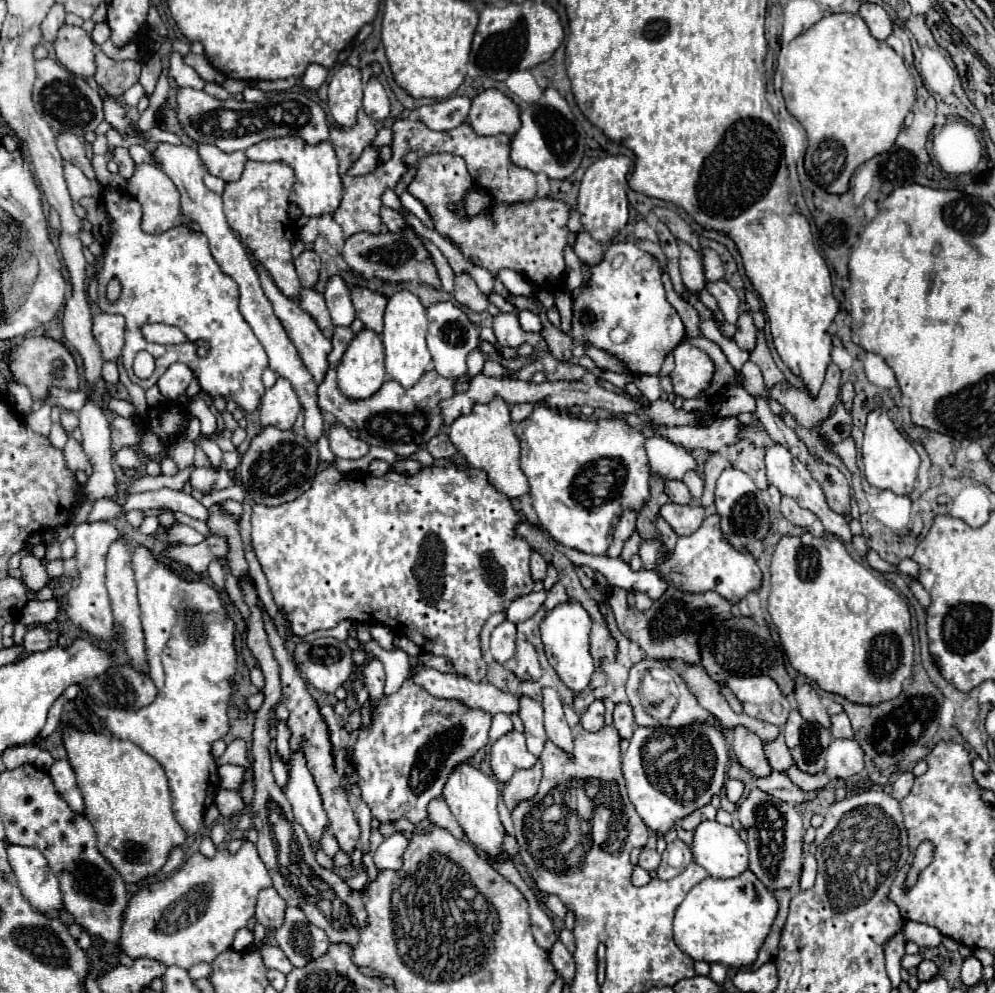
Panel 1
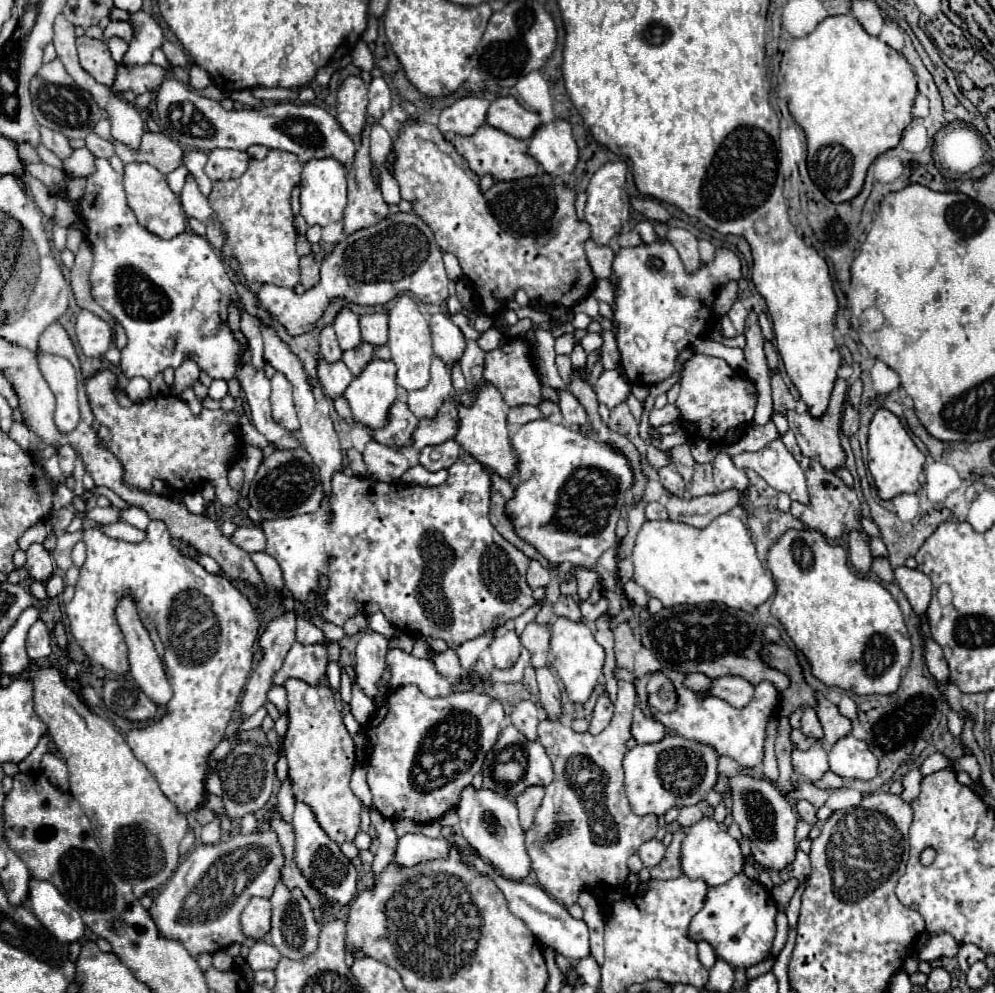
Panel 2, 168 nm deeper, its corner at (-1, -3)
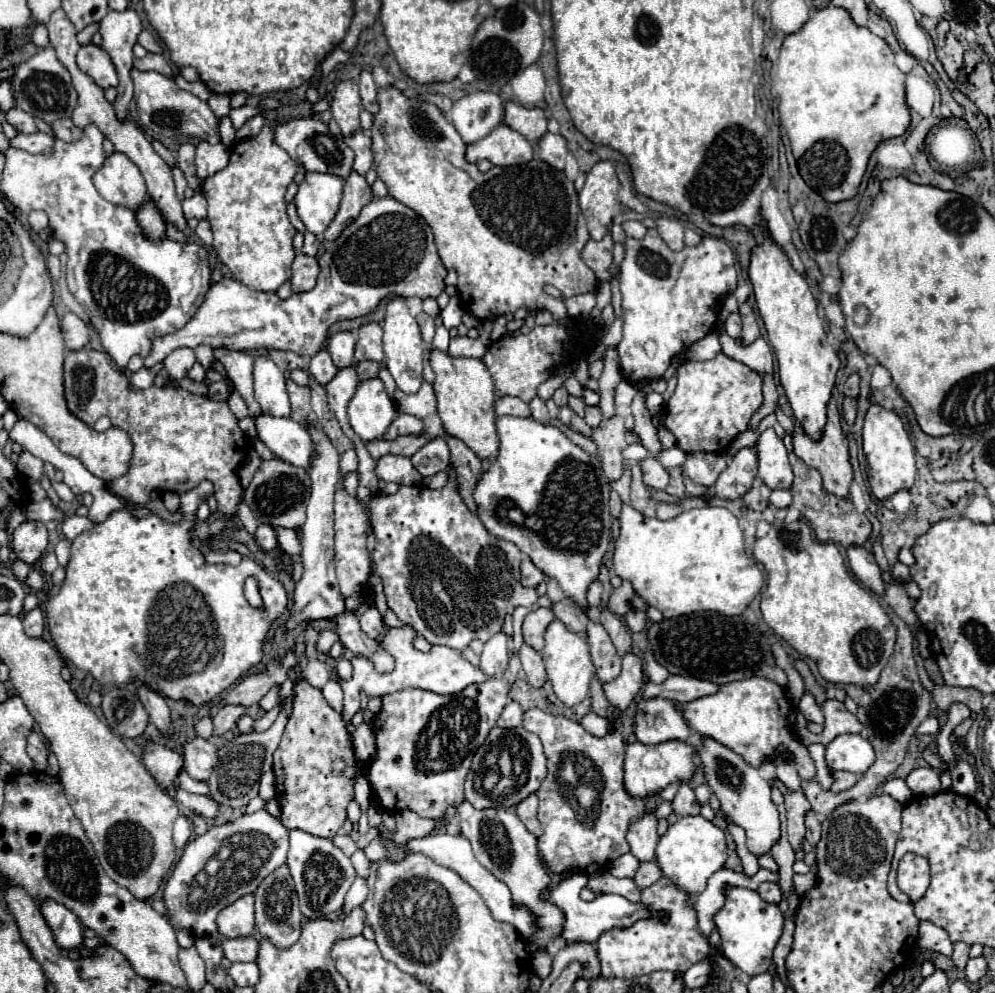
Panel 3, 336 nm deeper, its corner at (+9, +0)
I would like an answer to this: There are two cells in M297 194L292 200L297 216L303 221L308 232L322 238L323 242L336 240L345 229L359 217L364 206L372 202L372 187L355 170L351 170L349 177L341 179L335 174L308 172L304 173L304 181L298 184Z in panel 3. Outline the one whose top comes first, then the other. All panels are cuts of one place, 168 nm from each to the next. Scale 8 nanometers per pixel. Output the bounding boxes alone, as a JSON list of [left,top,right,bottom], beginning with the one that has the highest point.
[[323,169,372,242],[291,171,344,238]]

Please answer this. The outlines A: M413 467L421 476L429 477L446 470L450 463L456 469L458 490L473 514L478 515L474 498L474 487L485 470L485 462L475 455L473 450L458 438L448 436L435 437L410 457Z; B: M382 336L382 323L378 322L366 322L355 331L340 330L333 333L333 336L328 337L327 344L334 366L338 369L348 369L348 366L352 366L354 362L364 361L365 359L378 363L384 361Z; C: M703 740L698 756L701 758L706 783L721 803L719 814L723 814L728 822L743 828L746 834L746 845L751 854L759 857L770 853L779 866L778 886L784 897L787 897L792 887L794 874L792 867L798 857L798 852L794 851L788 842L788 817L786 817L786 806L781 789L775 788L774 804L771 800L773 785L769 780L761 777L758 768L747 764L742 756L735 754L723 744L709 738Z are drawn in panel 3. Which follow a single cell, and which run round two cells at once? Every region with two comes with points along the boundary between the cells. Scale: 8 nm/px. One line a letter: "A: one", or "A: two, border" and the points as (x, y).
A: two, border (441, 437), (447, 444), (450, 462)
B: two, border (355, 331), (353, 348), (353, 359), (355, 361)
C: two, border (775, 804), (779, 817), (779, 837), (770, 848), (770, 852)

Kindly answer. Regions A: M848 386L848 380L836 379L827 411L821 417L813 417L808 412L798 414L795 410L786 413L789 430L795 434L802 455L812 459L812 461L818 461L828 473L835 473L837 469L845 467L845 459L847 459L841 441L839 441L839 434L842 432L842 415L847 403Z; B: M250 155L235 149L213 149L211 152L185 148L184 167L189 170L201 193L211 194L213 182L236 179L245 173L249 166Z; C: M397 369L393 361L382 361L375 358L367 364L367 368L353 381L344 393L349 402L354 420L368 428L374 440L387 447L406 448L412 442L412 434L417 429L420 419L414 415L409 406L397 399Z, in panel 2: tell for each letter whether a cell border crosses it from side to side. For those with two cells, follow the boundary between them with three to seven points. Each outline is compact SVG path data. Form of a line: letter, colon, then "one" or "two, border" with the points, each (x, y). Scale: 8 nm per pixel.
A: one
B: two, border (207, 153), (204, 172), (212, 182)
C: two, border (397, 399), (389, 409), (386, 423), (381, 428), (369, 430)

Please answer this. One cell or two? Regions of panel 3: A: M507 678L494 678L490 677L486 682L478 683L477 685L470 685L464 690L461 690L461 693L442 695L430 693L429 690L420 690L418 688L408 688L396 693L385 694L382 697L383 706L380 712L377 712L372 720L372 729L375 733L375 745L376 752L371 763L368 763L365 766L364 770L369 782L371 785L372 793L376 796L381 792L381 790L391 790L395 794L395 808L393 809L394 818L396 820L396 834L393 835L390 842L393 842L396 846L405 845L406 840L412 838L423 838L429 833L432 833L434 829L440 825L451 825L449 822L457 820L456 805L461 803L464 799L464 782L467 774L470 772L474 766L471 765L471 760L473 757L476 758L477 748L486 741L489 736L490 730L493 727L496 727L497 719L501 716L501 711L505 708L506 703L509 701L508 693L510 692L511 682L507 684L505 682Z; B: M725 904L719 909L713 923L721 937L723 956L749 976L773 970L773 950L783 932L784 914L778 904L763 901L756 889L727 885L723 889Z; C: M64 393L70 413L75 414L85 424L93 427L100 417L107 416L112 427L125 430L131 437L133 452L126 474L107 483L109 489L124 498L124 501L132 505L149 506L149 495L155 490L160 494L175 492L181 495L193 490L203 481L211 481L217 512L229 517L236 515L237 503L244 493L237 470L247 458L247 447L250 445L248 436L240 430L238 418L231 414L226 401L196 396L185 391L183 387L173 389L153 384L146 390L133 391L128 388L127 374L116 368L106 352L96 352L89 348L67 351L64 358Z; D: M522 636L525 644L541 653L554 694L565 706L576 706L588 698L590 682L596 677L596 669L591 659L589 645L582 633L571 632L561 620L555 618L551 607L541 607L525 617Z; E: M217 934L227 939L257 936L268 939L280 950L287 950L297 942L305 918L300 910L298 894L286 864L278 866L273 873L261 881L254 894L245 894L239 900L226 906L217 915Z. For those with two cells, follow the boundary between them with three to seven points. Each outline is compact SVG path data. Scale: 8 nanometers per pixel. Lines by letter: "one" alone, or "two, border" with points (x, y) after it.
A: two, border (454, 806), (451, 804), (438, 817), (423, 817), (409, 809), (395, 812)
B: one
C: one
D: two, border (554, 617), (544, 630), (543, 647), (540, 652)
E: two, border (254, 894), (253, 911), (256, 933)

